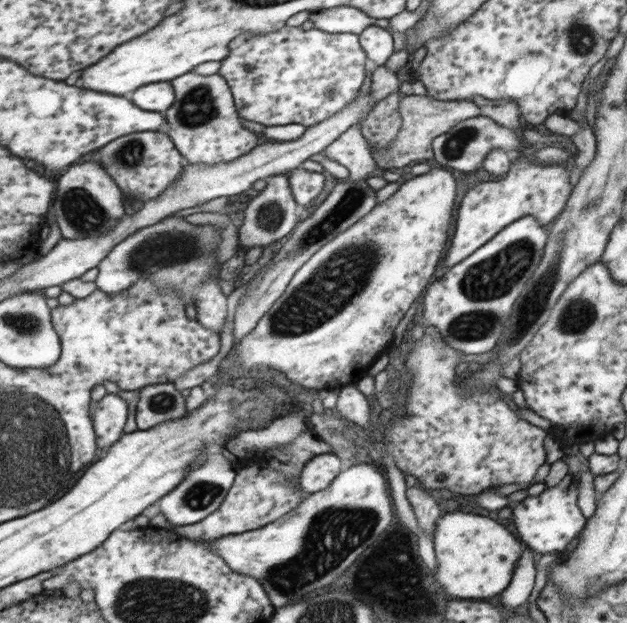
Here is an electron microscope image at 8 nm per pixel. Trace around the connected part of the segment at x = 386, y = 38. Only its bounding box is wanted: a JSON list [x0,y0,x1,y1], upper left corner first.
[359,26,393,66]

